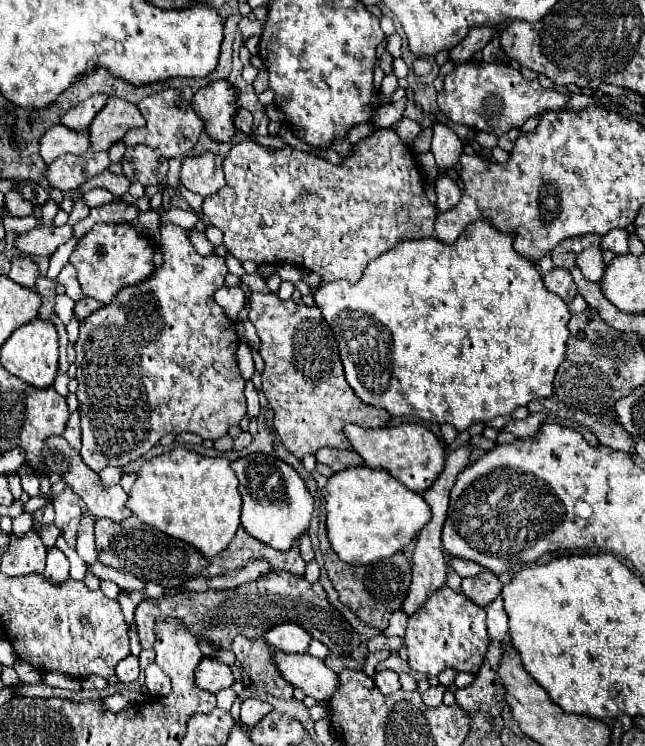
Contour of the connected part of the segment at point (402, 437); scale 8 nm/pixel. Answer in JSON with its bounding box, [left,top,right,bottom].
[344,423,446,493]

